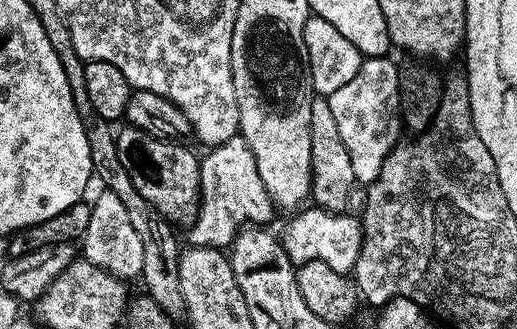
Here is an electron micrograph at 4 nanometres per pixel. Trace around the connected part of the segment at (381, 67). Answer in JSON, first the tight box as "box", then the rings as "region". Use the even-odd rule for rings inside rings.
{"box":[327,57,403,185],"region":[[[389,57],[366,58],[359,73],[355,73],[343,89],[335,89],[335,93],[327,96],[331,113],[339,125],[339,134],[343,136],[343,145],[347,145],[351,157],[351,169],[355,169],[355,177],[361,185],[376,181],[379,169],[383,169],[383,161],[387,161],[391,149],[397,146],[403,134],[399,67],[391,60]]]}

